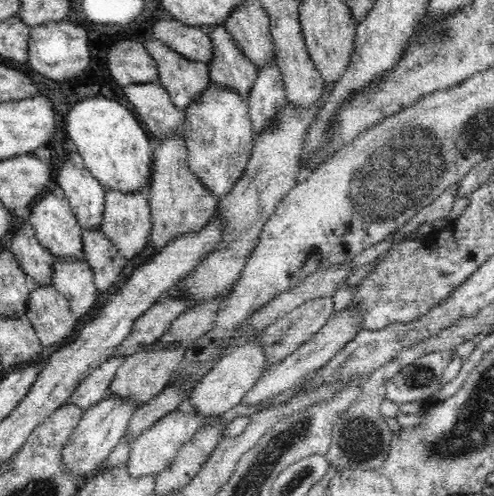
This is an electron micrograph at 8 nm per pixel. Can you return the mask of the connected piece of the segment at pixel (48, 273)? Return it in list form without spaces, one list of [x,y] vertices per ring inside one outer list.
[[[24,221],[15,228],[8,243],[22,270],[32,276],[36,284],[52,283],[55,257],[40,244],[29,221]]]

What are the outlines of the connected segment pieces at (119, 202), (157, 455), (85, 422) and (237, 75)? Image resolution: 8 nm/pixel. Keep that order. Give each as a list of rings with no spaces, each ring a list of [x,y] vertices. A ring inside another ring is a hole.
[[[106,189],[106,206],[103,210],[101,231],[110,239],[112,244],[118,249],[120,255],[131,260],[140,254],[150,238],[152,230],[152,219],[150,214],[150,199],[146,191],[130,192],[124,194],[118,190]]]
[[[180,406],[172,412],[167,412],[159,418],[150,428],[147,428],[136,438],[131,446],[127,468],[134,478],[160,474],[162,470],[168,468],[180,452],[180,448],[188,442],[198,430],[201,429],[200,415],[194,408]]]
[[[116,395],[104,397],[94,406],[83,411],[83,417],[78,426],[70,432],[69,439],[62,449],[62,463],[64,469],[69,473],[76,473],[78,480],[86,480],[100,468],[102,462],[108,458],[108,454],[118,444],[122,436],[126,435],[128,422],[132,420],[134,411],[137,409],[136,403],[130,399],[122,399]]]
[[[212,25],[207,31],[214,45],[214,58],[208,65],[212,83],[238,92],[247,101],[258,68],[242,53],[224,25]]]

